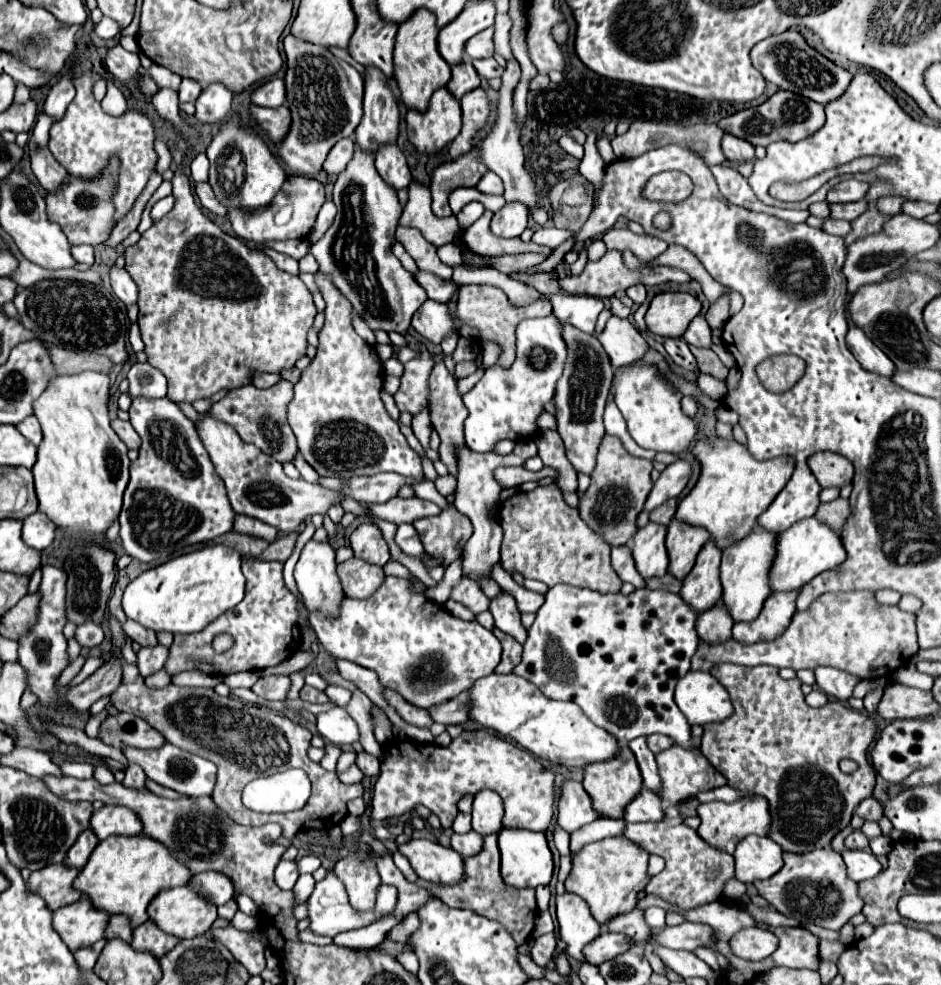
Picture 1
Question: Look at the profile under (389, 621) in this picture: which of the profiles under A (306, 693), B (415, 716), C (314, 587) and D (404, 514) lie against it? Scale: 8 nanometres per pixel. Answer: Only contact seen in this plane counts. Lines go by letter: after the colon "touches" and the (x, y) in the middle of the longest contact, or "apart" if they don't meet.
A: apart
B: touches (405, 699)
C: touches (327, 616)
D: apart

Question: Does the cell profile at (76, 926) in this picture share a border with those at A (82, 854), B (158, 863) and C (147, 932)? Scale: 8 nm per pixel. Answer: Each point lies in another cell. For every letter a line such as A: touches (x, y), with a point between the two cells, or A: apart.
A: apart
B: touches (95, 907)
C: apart

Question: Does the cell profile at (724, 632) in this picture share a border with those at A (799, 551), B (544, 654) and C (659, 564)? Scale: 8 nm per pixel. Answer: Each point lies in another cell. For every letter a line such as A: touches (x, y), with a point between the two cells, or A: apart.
A: apart
B: touches (695, 628)
C: apart

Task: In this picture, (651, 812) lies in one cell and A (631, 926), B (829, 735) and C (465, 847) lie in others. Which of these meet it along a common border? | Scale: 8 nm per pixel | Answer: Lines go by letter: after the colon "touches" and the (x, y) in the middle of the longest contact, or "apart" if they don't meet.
A: apart
B: apart
C: apart

